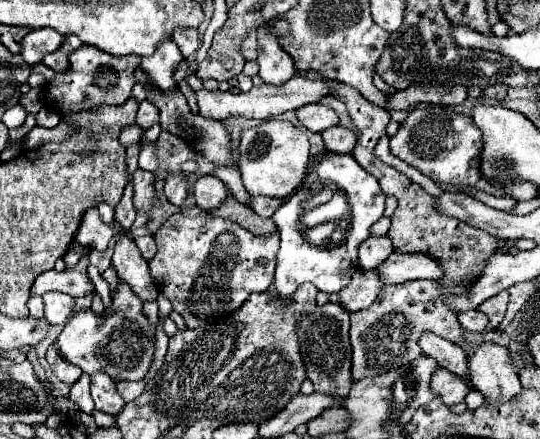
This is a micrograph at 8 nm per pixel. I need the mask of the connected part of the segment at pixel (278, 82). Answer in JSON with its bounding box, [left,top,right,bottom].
[258,28,296,86]

